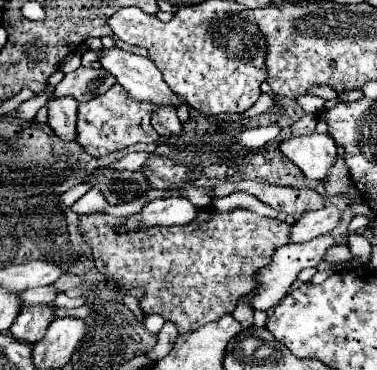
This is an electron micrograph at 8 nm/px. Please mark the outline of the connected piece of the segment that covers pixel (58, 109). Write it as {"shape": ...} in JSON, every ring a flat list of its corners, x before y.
{"shape":[[53,97,47,101,49,109,49,127,65,139,71,141,75,139,75,121,77,121,77,99,73,97]]}

